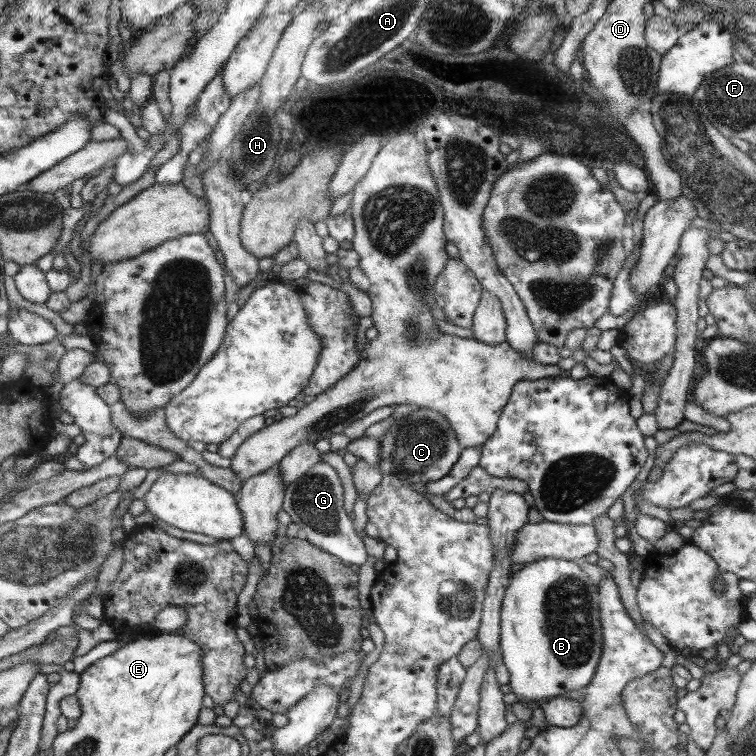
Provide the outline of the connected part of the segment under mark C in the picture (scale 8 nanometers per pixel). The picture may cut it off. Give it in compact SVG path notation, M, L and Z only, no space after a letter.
M414 407L410 414L394 422L392 430L398 430L392 455L394 464L392 475L399 480L408 480L412 484L419 482L428 484L445 479L453 471L454 464L461 458L461 452L464 450L449 420L446 420L442 413L430 408Z

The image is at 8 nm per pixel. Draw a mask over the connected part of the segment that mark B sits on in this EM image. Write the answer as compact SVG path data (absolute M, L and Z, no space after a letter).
M558 557L526 563L514 573L501 605L500 648L502 662L510 671L508 684L512 692L521 697L517 702L530 708L530 702L534 700L550 700L568 690L584 691L593 682L604 650L599 590L581 566Z

